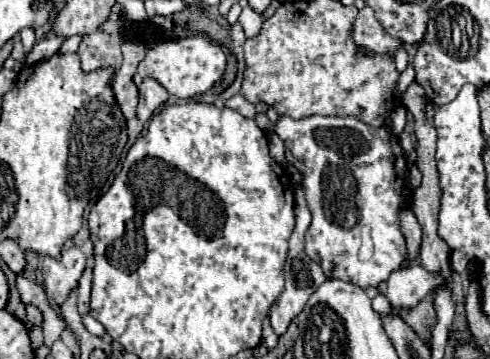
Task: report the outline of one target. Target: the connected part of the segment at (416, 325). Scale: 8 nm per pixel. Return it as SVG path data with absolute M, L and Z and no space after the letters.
M433 293L429 295L429 297L425 297L417 307L413 307L413 309L409 309L409 311L405 311L403 313L403 321L427 343L429 341L429 327L425 327L423 323L429 323L431 321L431 313L435 313L433 309L431 309L431 301L433 301Z

